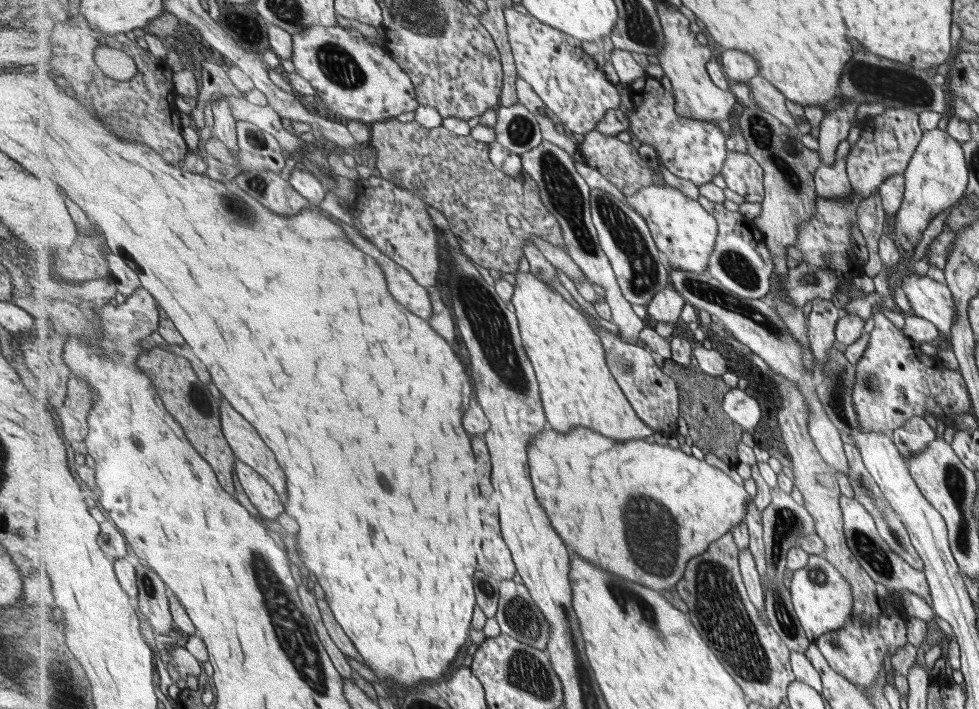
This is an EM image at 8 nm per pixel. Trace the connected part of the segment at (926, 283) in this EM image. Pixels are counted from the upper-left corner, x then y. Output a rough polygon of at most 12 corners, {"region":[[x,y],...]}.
{"region":[[913,270],[897,285],[911,314],[949,335],[956,302],[947,285]]}

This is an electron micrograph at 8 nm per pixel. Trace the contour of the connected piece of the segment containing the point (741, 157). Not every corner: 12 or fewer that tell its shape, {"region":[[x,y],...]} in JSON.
{"region":[[729,150],[721,176],[747,202],[763,202],[763,167]]}

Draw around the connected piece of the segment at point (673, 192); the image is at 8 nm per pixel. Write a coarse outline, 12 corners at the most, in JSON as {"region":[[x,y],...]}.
{"region":[[667,184],[626,199],[670,268],[709,272],[720,224]]}

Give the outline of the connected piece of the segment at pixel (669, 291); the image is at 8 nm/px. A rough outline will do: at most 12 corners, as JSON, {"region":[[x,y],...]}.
{"region":[[666,288],[646,307],[655,321],[674,324],[687,303],[675,288]]}

